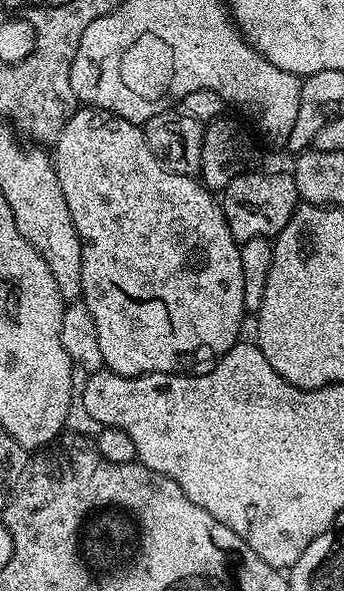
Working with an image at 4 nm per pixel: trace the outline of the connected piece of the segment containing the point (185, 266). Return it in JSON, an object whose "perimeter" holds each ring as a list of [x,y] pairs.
{"perimeter":[[[80,107],[76,112],[67,119],[65,126],[61,130],[61,134],[57,138],[57,142],[53,145],[53,163],[55,173],[61,182],[61,190],[65,194],[65,202],[69,202],[69,214],[73,214],[73,222],[77,226],[77,234],[81,238],[81,302],[89,310],[89,314],[93,314],[93,326],[97,326],[97,342],[101,342],[101,358],[103,359],[106,371],[116,372],[122,376],[148,376],[150,372],[173,372],[176,374],[198,374],[200,372],[208,372],[210,368],[214,368],[216,362],[226,354],[227,351],[240,339],[239,327],[243,324],[243,316],[245,317],[245,309],[243,306],[243,295],[245,294],[245,278],[241,278],[241,258],[239,257],[239,244],[231,237],[231,231],[227,225],[227,219],[223,213],[220,201],[215,200],[210,191],[198,179],[182,176],[176,172],[169,171],[163,163],[153,154],[153,150],[149,150],[149,146],[143,137],[142,127],[133,122],[129,122],[120,116],[114,116],[112,112],[102,112],[99,108]]]}

